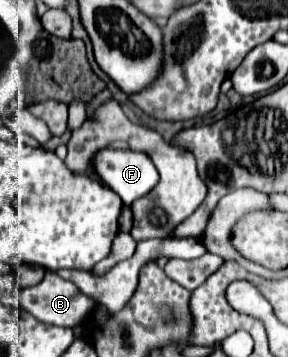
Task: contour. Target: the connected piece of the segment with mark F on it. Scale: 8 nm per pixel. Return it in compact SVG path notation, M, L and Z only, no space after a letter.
M103 149L95 159L99 177L123 199L125 205L145 197L145 193L149 193L159 181L159 173L145 153Z

